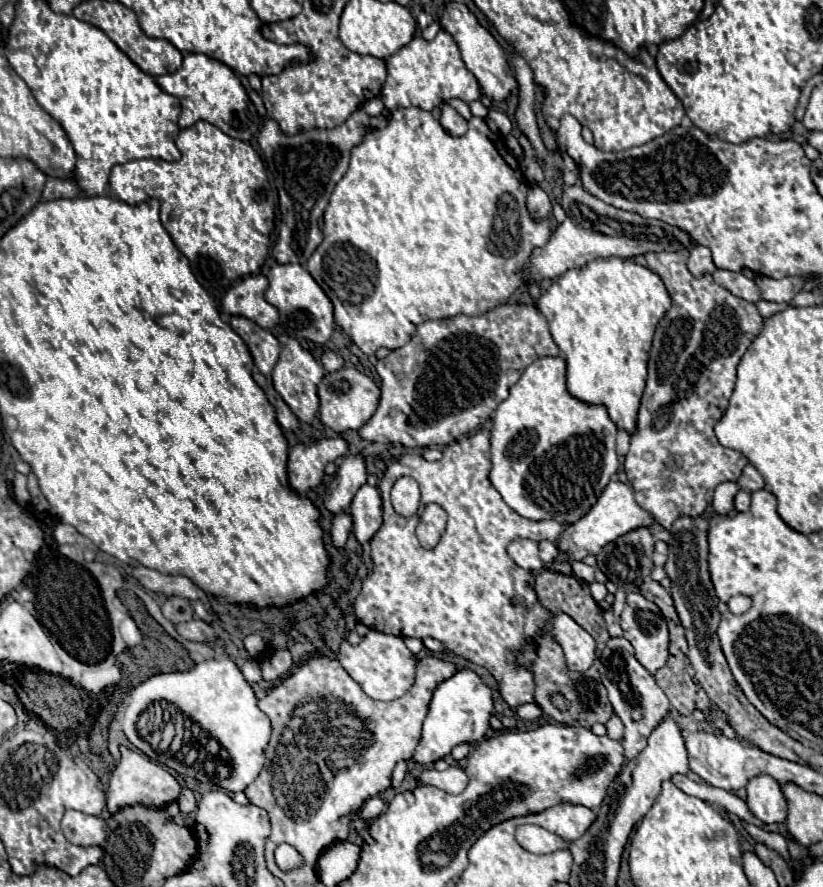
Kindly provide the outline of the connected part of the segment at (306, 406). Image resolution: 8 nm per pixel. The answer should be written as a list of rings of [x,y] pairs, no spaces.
[[[280,336],[280,358],[272,370],[272,382],[276,392],[282,396],[282,400],[290,406],[290,410],[298,416],[300,422],[312,422],[316,412],[318,412],[318,394],[316,394],[316,386],[324,376],[324,370],[320,368],[320,364],[312,358],[312,354],[308,350],[304,350],[294,338],[290,336]]]

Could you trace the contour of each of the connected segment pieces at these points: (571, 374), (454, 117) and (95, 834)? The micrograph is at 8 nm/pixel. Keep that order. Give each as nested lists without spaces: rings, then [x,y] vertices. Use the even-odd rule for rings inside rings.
[[[598,258],[582,268],[568,270],[552,280],[552,284],[536,300],[536,306],[546,316],[550,334],[566,360],[568,392],[586,404],[602,404],[610,420],[628,434],[636,432],[636,418],[646,382],[646,362],[652,346],[652,336],[670,304],[670,296],[660,276],[626,258]]]
[[[442,104],[442,118],[440,118],[442,128],[450,134],[450,136],[464,136],[468,130],[468,122],[448,104]]]
[[[68,810],[62,818],[64,836],[78,846],[100,846],[106,840],[104,820],[76,810]]]

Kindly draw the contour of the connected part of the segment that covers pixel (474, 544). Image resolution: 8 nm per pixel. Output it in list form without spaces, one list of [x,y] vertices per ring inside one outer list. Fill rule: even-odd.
[[[478,430],[476,434],[462,438],[462,440],[454,442],[452,446],[446,446],[446,454],[438,462],[428,462],[422,456],[414,456],[414,454],[386,458],[386,472],[378,484],[380,496],[384,500],[384,524],[370,542],[370,558],[374,562],[374,568],[372,568],[372,574],[362,582],[362,590],[354,602],[354,614],[356,614],[356,622],[360,622],[376,632],[382,632],[382,634],[394,634],[394,636],[402,636],[402,638],[414,636],[420,640],[436,638],[436,640],[444,642],[448,648],[452,648],[462,658],[466,658],[478,666],[484,666],[498,682],[500,694],[506,700],[506,704],[516,710],[522,704],[534,702],[534,690],[536,690],[534,674],[532,674],[530,666],[520,666],[516,662],[518,654],[526,644],[536,644],[540,640],[540,636],[548,634],[546,632],[548,624],[552,626],[552,636],[564,650],[568,668],[572,668],[576,672],[586,672],[592,666],[596,642],[570,616],[566,616],[562,612],[552,614],[548,608],[544,608],[544,604],[538,602],[536,590],[530,586],[530,578],[532,578],[530,572],[516,566],[506,552],[508,544],[516,538],[530,538],[536,542],[540,542],[540,540],[556,542],[562,534],[562,526],[556,524],[554,520],[532,522],[532,520],[524,520],[522,516],[518,516],[512,508],[508,508],[508,504],[502,500],[502,496],[490,484],[490,480],[486,476],[488,468],[490,468],[490,434],[488,434],[488,430]],[[404,474],[418,480],[418,486],[420,486],[420,508],[412,518],[402,518],[390,504],[392,482]],[[430,502],[434,502],[446,510],[448,524],[446,524],[446,530],[444,530],[440,542],[432,550],[426,550],[420,546],[414,530],[416,530],[416,524],[418,524],[423,508]]]

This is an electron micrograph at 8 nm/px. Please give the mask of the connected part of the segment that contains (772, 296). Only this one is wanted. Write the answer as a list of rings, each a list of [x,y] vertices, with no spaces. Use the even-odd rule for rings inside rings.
[[[756,276],[756,286],[760,288],[762,300],[768,302],[790,302],[800,290],[802,290],[802,278],[766,278],[766,276]]]

